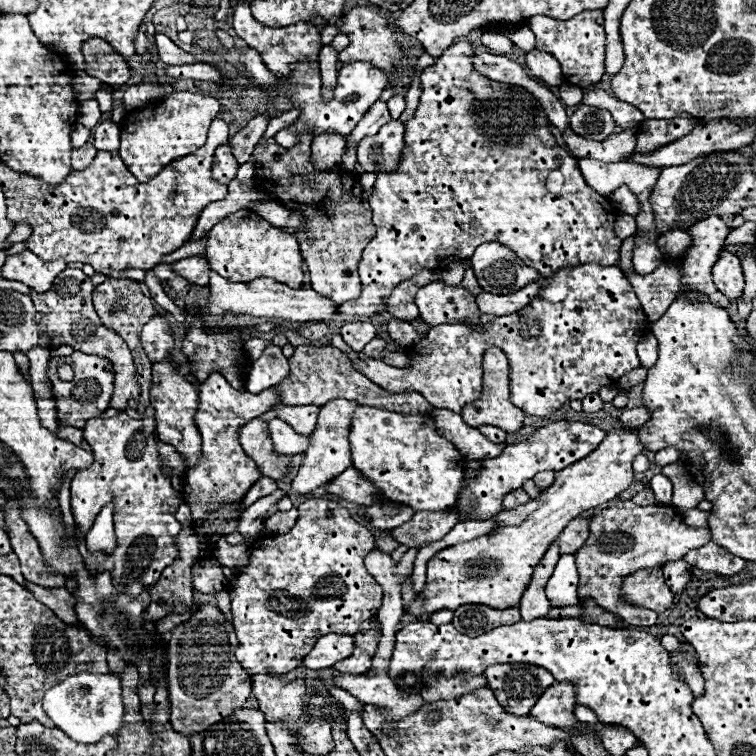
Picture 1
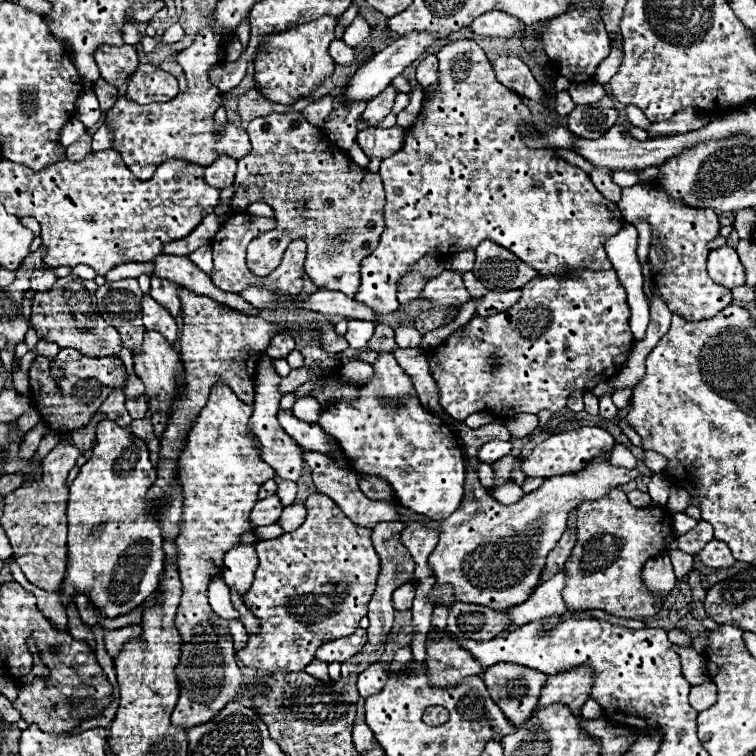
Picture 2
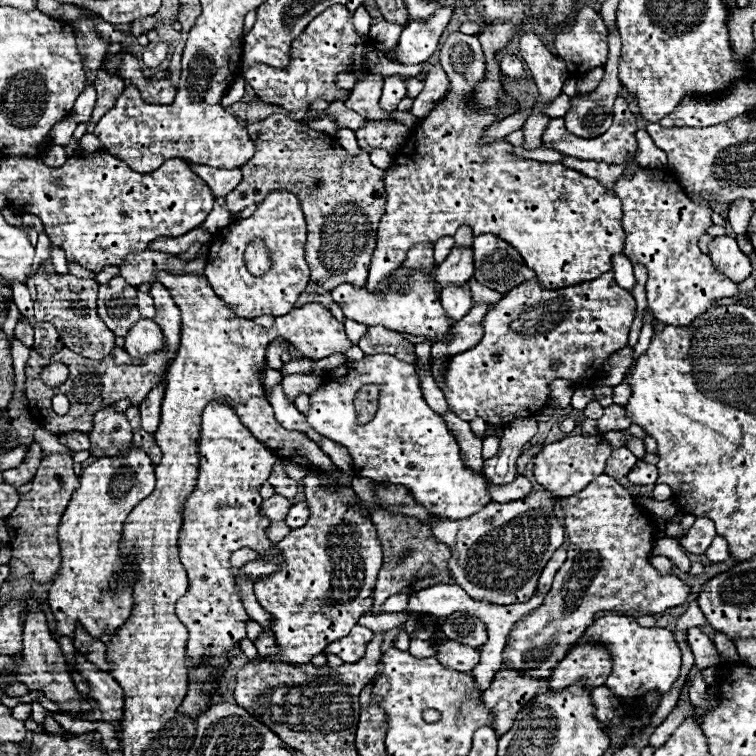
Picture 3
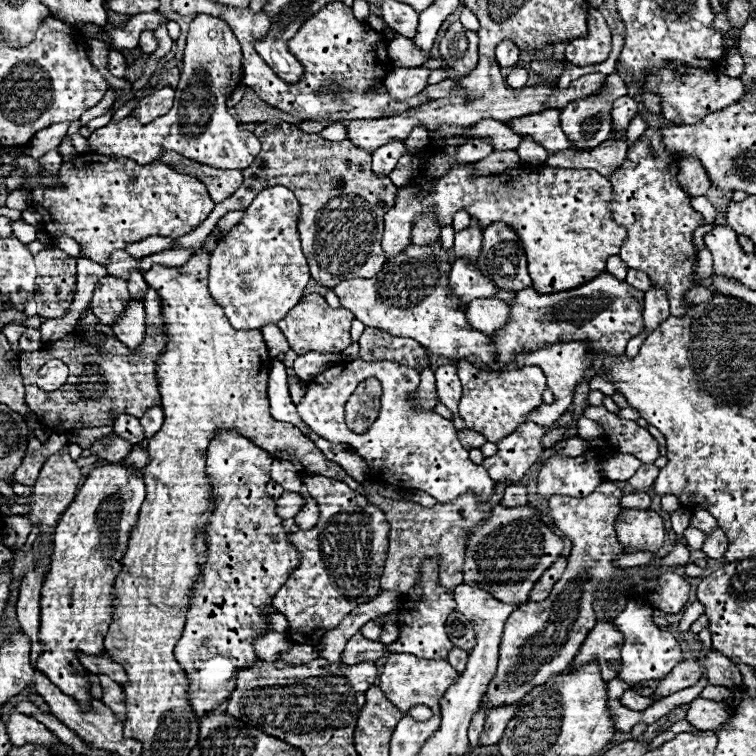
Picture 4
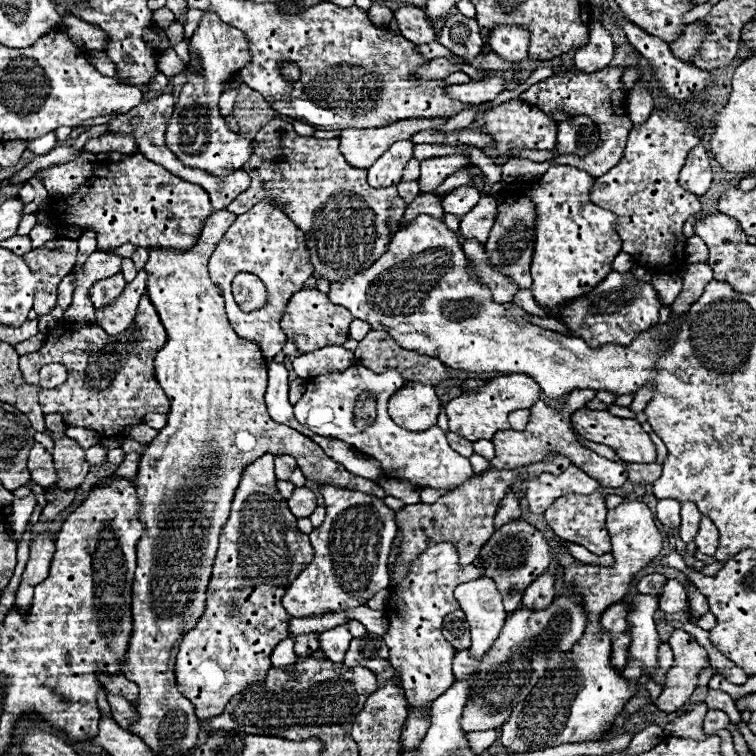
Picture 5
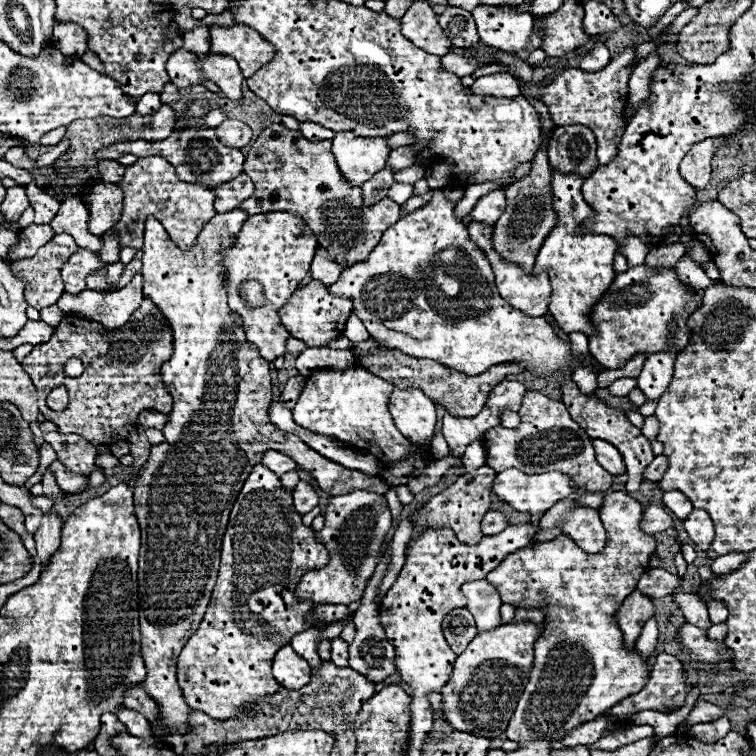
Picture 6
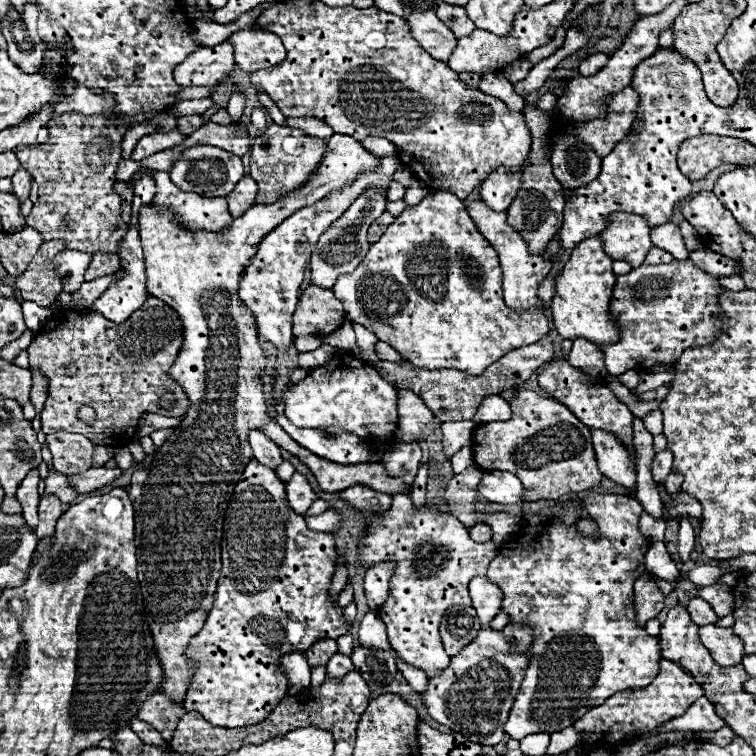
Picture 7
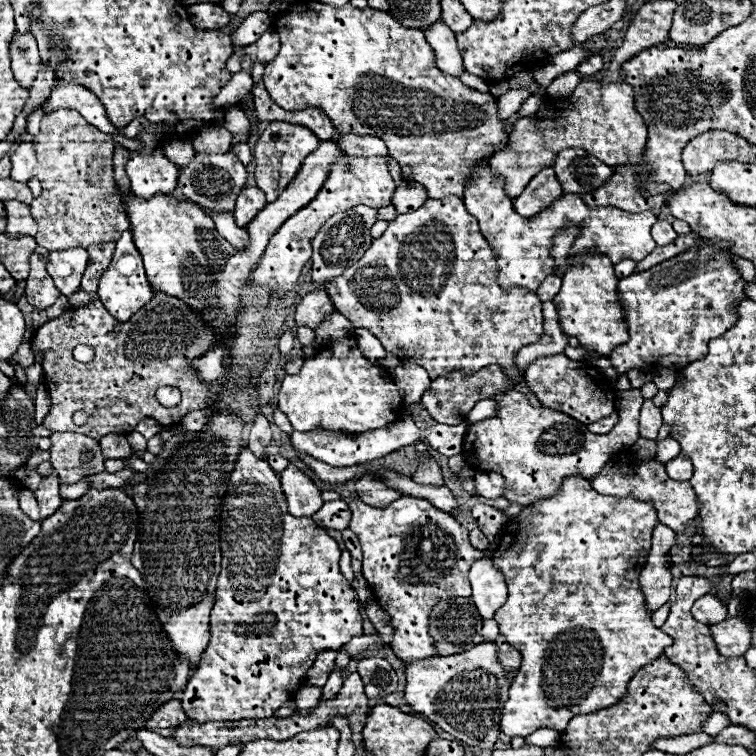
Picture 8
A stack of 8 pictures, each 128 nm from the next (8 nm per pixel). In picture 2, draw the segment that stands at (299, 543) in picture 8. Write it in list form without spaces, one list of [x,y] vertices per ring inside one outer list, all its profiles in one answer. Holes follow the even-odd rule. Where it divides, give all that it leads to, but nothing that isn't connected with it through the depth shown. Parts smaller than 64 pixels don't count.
[[[218,382],[212,386],[206,406],[200,410],[194,428],[188,434],[186,448],[180,454],[180,484],[184,490],[184,524],[176,538],[180,556],[178,570],[182,578],[182,598],[176,612],[176,628],[188,642],[192,634],[206,632],[216,624],[210,616],[206,598],[208,584],[214,574],[222,572],[224,552],[240,544],[240,534],[254,530],[248,524],[248,514],[256,504],[258,488],[274,478],[274,470],[258,456],[256,444],[248,436],[248,418],[254,404],[240,402],[236,394]]]

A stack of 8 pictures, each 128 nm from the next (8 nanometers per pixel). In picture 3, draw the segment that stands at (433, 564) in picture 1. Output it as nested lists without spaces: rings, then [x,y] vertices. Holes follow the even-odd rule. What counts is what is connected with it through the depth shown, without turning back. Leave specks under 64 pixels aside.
[[[636,464],[634,470],[628,474],[628,480],[636,486],[654,484],[658,478],[658,469],[653,464]],[[378,484],[374,492],[376,502],[384,510],[420,518],[420,522],[430,526],[434,538],[450,548],[450,576],[466,590],[470,598],[476,600],[486,600],[500,606],[530,600],[536,592],[538,578],[546,562],[564,542],[564,528],[556,514],[556,496],[548,496],[546,490],[532,492],[522,500],[512,500],[506,504],[488,502],[488,506],[476,514],[456,522],[432,518],[412,500],[404,486]]]

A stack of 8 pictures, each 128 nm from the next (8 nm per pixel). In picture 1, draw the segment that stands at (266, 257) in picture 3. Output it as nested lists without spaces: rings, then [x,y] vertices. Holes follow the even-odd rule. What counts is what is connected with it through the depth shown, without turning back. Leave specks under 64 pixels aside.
[[[306,134],[292,150],[276,146],[274,138],[254,148],[252,160],[256,164],[256,184],[274,196],[276,202],[290,210],[298,210],[306,218],[304,230],[284,228],[300,238],[302,256],[308,262],[310,286],[324,298],[344,304],[360,296],[358,264],[362,260],[364,246],[376,234],[372,224],[372,210],[368,198],[372,192],[362,190],[360,178],[354,174],[340,172],[318,172],[310,164],[312,138]]]

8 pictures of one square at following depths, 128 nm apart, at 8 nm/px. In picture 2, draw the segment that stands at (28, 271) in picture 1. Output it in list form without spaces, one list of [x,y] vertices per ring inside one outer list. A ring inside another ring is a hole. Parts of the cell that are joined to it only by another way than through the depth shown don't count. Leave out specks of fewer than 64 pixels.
[[[34,268],[30,272],[30,288],[36,292],[48,290],[56,280],[58,280],[58,276],[50,268]]]

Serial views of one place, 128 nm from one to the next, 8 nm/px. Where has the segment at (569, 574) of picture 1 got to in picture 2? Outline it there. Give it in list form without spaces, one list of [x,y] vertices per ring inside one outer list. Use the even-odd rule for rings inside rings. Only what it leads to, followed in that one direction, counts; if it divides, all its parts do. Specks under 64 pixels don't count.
[[[560,570],[556,576],[542,582],[524,604],[518,604],[510,610],[504,610],[506,614],[512,616],[512,624],[508,630],[522,626],[522,624],[528,624],[528,622],[534,622],[534,620],[540,620],[540,618],[564,614],[566,612],[566,604],[562,598],[564,586],[566,586],[566,572]]]

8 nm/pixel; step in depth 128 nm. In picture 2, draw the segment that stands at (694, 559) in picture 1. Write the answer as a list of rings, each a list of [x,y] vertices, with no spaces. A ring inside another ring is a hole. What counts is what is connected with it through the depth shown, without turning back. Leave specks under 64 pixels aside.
[[[712,540],[708,542],[708,546],[704,546],[704,550],[698,554],[698,558],[702,560],[702,564],[710,566],[710,568],[730,568],[734,566],[734,558],[730,554],[730,548],[720,542],[720,540]]]

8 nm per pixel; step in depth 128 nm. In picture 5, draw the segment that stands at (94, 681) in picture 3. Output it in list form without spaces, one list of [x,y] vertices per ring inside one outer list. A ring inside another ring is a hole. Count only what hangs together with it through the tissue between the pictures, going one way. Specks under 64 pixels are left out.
[[[108,694],[108,702],[110,702],[110,708],[112,708],[112,718],[122,728],[130,728],[132,720],[136,720],[136,710],[130,706],[130,702],[120,694]]]

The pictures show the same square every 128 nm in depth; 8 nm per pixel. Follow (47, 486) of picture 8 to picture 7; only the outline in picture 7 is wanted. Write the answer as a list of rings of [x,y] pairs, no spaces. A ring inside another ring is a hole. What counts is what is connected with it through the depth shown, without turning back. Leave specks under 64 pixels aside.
[[[44,496],[40,500],[40,524],[36,526],[36,536],[38,540],[50,538],[56,530],[56,520],[64,514],[64,506],[56,496]]]

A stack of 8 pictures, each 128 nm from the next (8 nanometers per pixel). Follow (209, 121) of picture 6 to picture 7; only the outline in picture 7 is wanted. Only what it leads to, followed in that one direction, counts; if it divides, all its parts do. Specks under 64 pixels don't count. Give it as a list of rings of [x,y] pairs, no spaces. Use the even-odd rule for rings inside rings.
[[[172,130],[172,132],[166,132],[166,134],[148,134],[136,144],[136,148],[132,152],[132,160],[140,162],[146,156],[152,156],[156,152],[162,152],[162,150],[168,150],[168,148],[182,144],[186,138],[188,136],[182,134],[180,130]]]

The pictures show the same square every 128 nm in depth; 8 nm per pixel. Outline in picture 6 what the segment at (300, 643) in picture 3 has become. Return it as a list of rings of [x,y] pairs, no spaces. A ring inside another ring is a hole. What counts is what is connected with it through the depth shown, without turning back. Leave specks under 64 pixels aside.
[[[354,490],[344,496],[332,496],[326,508],[326,524],[314,536],[326,546],[330,562],[322,568],[310,570],[296,586],[296,600],[312,600],[314,604],[352,604],[362,598],[368,580],[372,578],[380,558],[382,546],[392,528],[386,498],[366,490]]]

